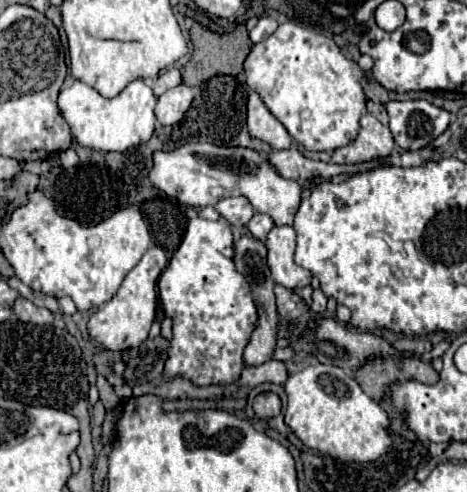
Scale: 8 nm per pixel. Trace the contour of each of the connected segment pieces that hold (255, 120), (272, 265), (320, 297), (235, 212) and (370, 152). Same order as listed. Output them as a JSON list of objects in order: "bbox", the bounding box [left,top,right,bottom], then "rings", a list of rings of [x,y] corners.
[{"bbox":[246,92,292,150],"rings":[[[256,92],[248,96],[248,120],[246,122],[248,122],[250,136],[268,142],[274,150],[292,146],[292,136],[282,126],[282,122],[266,108],[266,104]]]},{"bbox":[266,226,312,290],"rings":[[[274,226],[266,238],[268,248],[268,268],[276,284],[296,290],[310,284],[312,276],[308,270],[300,268],[294,262],[294,248],[296,248],[296,234],[292,226]]]},{"bbox":[310,288,326,314],"rings":[[[316,288],[314,292],[312,292],[312,306],[310,306],[314,312],[318,312],[318,314],[322,314],[324,310],[326,310],[326,296],[324,296],[324,292],[320,290],[320,288]]]},{"bbox":[214,196,254,226],"rings":[[[232,196],[224,198],[214,206],[220,216],[224,216],[232,226],[246,226],[248,220],[254,216],[254,208],[244,196]]]},{"bbox":[332,114,394,164],"rings":[[[372,114],[360,118],[360,132],[350,144],[332,152],[334,164],[358,164],[374,158],[384,158],[394,150],[394,140],[388,126],[382,126]]]}]

